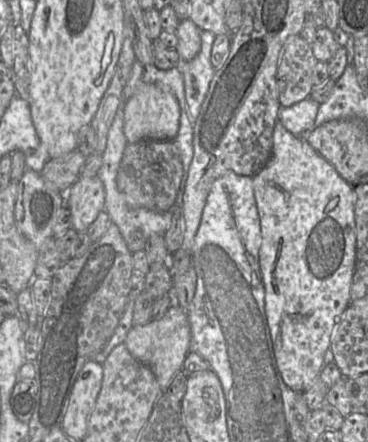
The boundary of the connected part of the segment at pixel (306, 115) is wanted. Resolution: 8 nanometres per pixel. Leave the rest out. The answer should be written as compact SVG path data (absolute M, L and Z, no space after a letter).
M307 98L291 106L281 107L278 120L289 133L302 136L315 127L319 105Z

